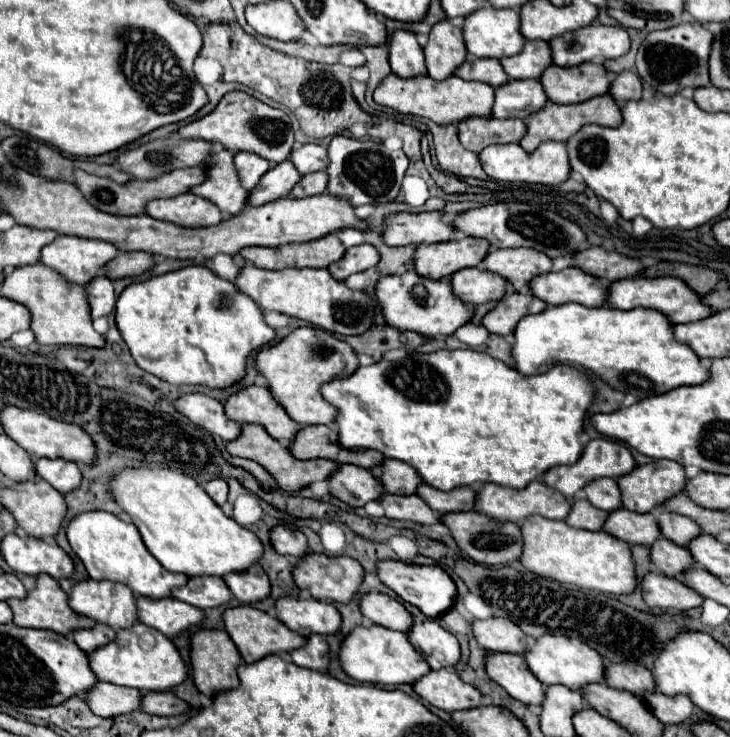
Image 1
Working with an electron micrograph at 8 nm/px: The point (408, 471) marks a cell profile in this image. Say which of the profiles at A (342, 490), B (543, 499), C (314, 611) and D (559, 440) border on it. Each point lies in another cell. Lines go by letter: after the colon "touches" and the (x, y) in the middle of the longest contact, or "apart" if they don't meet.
A: touches (380, 480)
B: apart
C: apart
D: touches (410, 465)

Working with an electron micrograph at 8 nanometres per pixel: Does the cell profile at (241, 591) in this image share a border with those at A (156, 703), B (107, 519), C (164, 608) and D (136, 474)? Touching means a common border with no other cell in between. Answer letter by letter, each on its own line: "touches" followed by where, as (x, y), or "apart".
A: apart
B: apart
C: apart
D: touches (239, 571)

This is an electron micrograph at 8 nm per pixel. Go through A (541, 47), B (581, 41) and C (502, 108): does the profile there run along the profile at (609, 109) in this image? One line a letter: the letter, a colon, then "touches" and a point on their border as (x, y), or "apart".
A: apart
B: apart
C: touches (536, 111)

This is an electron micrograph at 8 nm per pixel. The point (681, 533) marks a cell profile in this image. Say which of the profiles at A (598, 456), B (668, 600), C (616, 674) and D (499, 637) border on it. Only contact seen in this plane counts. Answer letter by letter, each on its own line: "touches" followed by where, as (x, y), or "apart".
A: apart
B: apart
C: apart
D: apart

